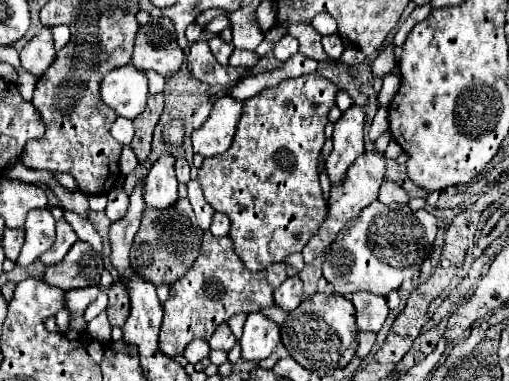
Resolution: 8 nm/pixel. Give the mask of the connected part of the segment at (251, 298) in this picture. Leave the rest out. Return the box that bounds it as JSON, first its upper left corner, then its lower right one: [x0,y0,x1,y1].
[159,232,285,358]

